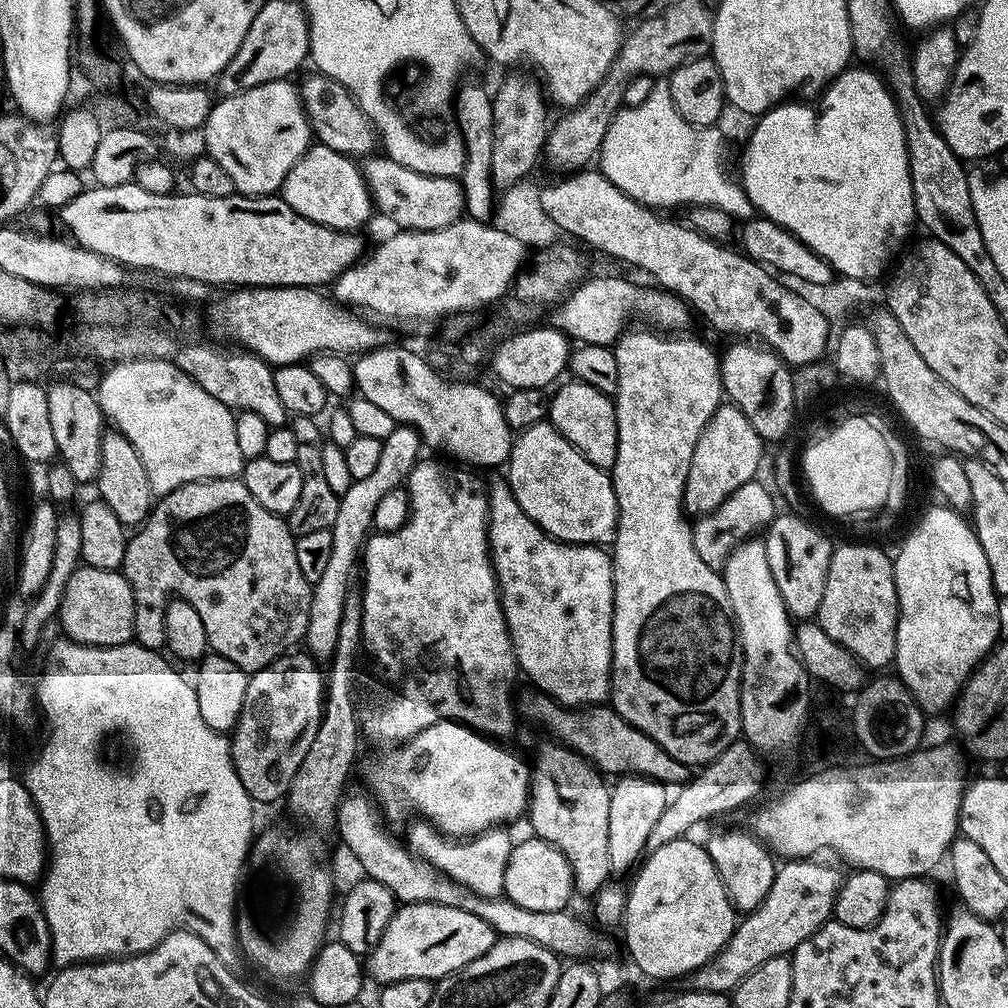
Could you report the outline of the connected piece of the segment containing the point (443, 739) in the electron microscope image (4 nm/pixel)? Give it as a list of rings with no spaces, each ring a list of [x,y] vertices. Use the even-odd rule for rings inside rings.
[[[439,720],[434,726],[426,726],[421,732],[414,734],[414,738],[405,740],[403,744],[381,751],[384,752],[381,756],[370,757],[364,764],[363,787],[389,821],[407,821],[417,816],[434,825],[444,835],[457,838],[476,836],[491,828],[508,826],[511,825],[511,820],[516,820],[519,816],[521,819],[528,811],[532,773],[527,759],[524,761],[500,744],[503,743],[485,736],[483,732],[475,732],[459,720]]]

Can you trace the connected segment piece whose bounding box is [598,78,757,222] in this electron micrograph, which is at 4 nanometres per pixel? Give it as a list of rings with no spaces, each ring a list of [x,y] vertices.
[[[657,79],[650,90],[650,98],[646,98],[642,106],[621,107],[610,122],[598,153],[598,170],[607,180],[614,182],[618,190],[653,210],[680,208],[683,204],[688,204],[692,208],[721,208],[736,222],[753,219],[757,215],[756,207],[739,183],[732,184],[727,170],[724,169],[724,136],[718,129],[716,126],[700,128],[686,122],[686,118],[678,114],[678,106],[674,106],[667,79]]]

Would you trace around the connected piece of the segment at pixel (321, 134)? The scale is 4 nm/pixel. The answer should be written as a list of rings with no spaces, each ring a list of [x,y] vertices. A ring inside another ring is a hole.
[[[315,75],[306,77],[298,84],[300,101],[312,127],[315,143],[330,146],[330,150],[338,150],[344,156],[353,158],[363,158],[375,153],[378,148],[378,133],[372,126],[372,120],[360,109],[346,86],[329,76]]]

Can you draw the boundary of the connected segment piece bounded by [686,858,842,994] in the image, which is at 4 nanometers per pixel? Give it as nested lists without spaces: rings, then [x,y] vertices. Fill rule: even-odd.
[[[805,858],[789,859],[781,863],[776,869],[770,894],[762,898],[756,911],[747,913],[737,923],[730,942],[723,950],[687,977],[687,987],[693,992],[731,994],[738,982],[742,982],[742,978],[750,974],[750,970],[758,970],[758,966],[762,966],[762,962],[770,962],[770,958],[788,956],[798,945],[806,942],[810,934],[833,919],[842,872],[828,864],[819,864],[820,862],[816,858]]]

